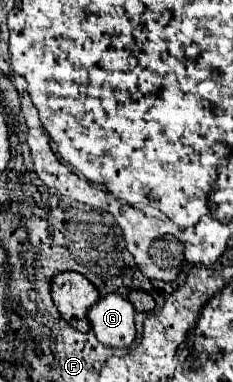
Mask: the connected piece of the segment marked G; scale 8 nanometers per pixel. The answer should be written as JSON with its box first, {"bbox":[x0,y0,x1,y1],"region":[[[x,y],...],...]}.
{"bbox":[88,294,134,346],"region":[[[118,294],[102,296],[88,310],[88,320],[96,338],[106,346],[130,346],[134,342],[134,308]]]}

